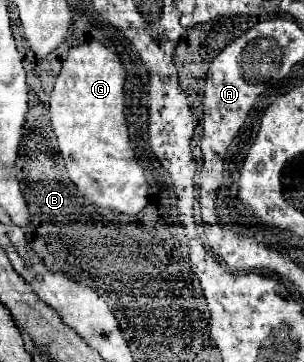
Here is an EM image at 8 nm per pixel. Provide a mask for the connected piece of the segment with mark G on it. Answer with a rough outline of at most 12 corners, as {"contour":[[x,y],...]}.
{"contour":[[69,49],[49,117],[71,181],[137,215],[121,57]]}

